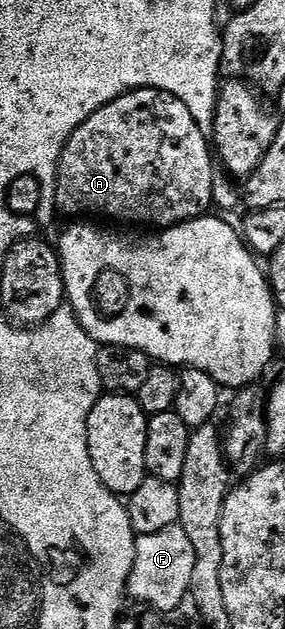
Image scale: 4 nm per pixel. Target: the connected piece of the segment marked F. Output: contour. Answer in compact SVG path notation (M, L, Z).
M181 526L161 529L161 533L139 535L135 541L135 564L131 576L127 578L125 588L132 600L147 603L160 612L168 613L188 598L193 581L193 565L195 550L189 545L189 537L185 537L185 529Z

